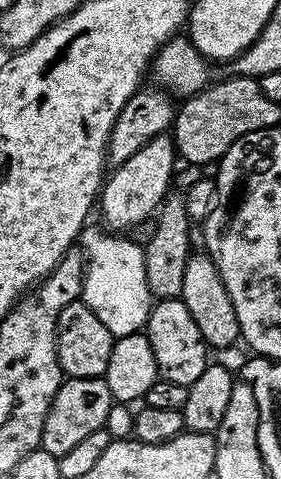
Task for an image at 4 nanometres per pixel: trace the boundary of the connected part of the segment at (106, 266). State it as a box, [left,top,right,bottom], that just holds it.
[81,226,153,337]

